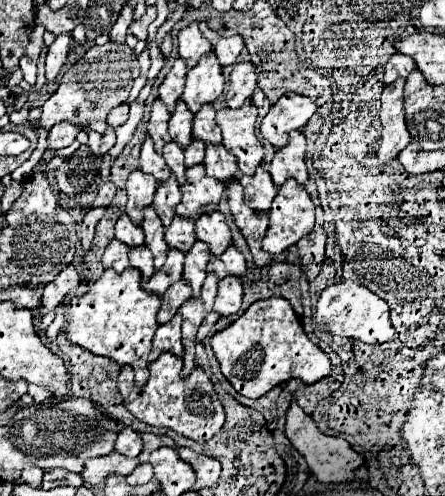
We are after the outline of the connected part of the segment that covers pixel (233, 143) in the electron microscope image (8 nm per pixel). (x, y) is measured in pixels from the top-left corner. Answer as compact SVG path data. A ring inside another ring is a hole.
M252 101L240 109L220 109L216 113L216 123L224 135L224 147L234 153L244 175L254 175L264 159L264 147L256 137L256 117L258 109Z

